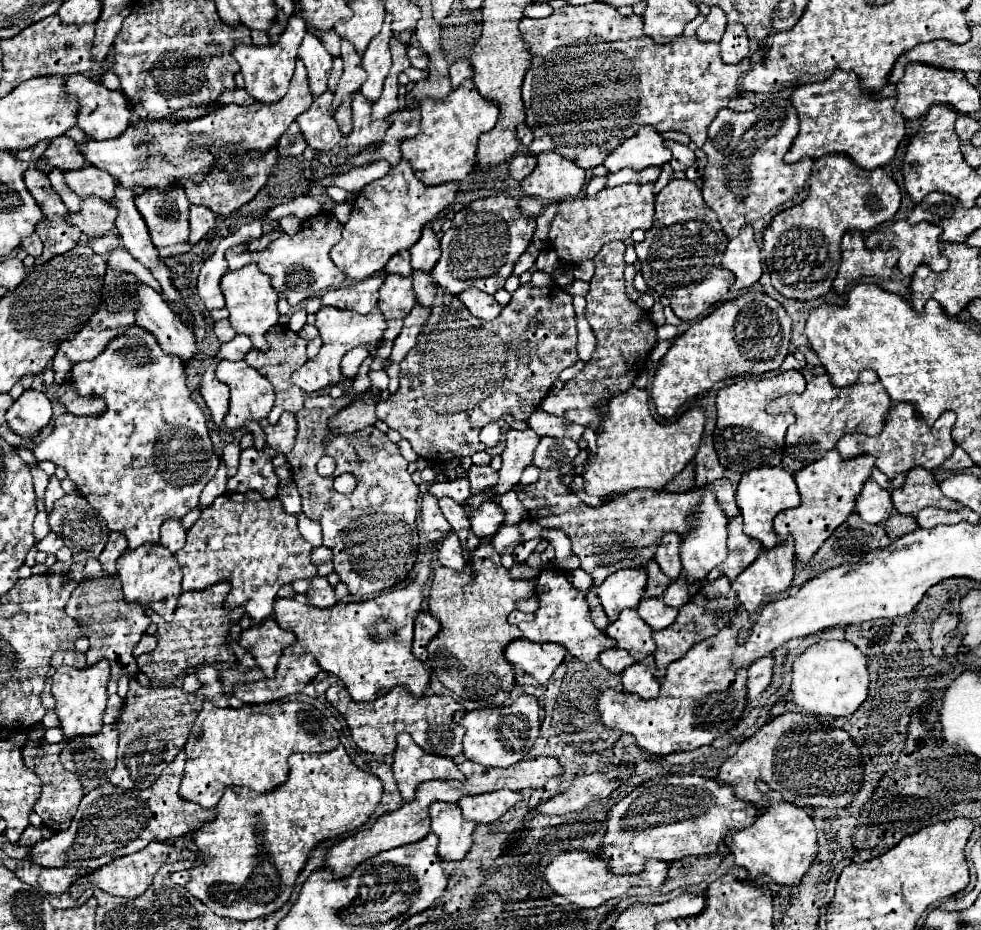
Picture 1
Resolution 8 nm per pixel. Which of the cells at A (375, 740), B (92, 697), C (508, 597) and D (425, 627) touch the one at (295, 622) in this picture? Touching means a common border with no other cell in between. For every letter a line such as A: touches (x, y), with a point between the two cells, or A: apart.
A: touches (379, 696)
B: apart
C: touches (432, 575)
D: touches (413, 634)

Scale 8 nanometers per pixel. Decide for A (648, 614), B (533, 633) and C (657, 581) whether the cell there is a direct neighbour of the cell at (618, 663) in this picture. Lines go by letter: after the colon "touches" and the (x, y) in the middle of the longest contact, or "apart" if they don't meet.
A: apart
B: touches (604, 650)
C: apart

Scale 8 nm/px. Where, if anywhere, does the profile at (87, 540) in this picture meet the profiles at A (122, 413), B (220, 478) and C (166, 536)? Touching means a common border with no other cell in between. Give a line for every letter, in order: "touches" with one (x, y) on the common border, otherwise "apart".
A: touches (95, 510)
B: apart
C: apart

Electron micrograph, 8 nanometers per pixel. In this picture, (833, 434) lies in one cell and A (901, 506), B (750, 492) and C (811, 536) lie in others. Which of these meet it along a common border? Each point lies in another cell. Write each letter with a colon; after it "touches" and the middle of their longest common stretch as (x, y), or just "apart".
A: apart
B: touches (786, 469)
C: touches (814, 460)

